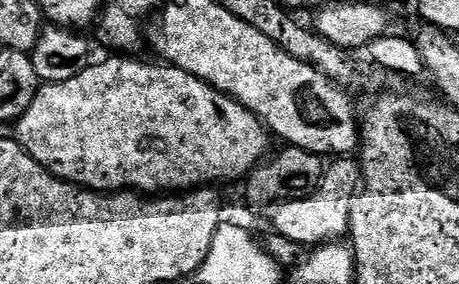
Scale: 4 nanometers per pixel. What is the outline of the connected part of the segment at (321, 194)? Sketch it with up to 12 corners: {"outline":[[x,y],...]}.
{"outline":[[329,161],[313,194],[271,207],[271,229],[305,248],[348,234],[360,168]]}

